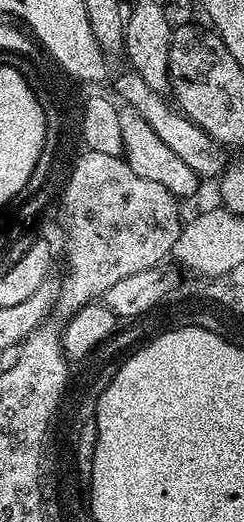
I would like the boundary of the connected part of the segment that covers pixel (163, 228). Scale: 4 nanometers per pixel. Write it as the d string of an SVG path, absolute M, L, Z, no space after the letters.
M85 150L76 155L69 182L60 195L61 210L65 213L65 258L69 267L65 279L60 279L55 310L72 316L84 306L96 303L113 284L145 269L160 267L164 258L172 255L175 240L179 240L183 218L177 215L178 199L153 180L135 176L124 157L103 156L103 152Z

